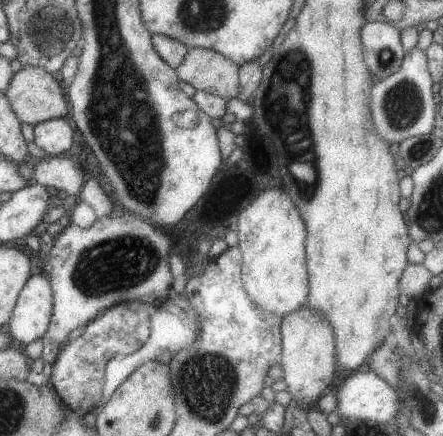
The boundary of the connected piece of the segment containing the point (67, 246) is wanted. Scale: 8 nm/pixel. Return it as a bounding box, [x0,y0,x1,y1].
[41,211,174,364]

